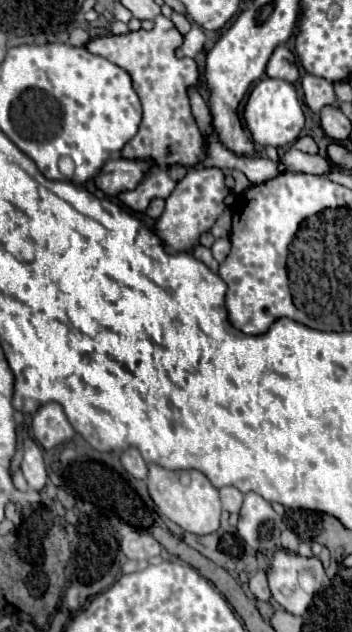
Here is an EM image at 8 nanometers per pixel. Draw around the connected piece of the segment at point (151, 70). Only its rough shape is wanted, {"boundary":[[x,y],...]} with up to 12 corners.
{"boundary":[[152,30],[86,44],[130,74],[142,102],[122,158],[194,168],[208,154],[190,112],[200,88],[182,34]]}

